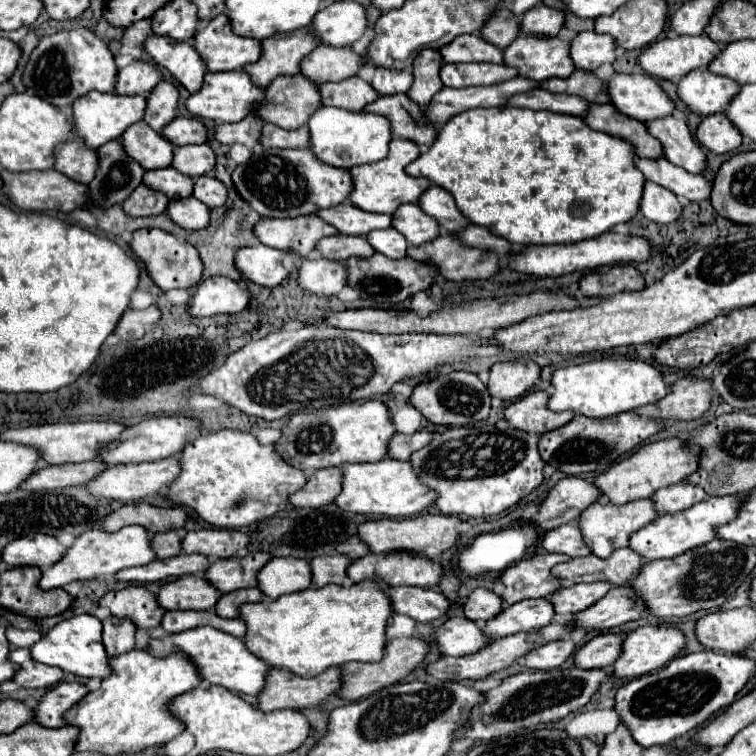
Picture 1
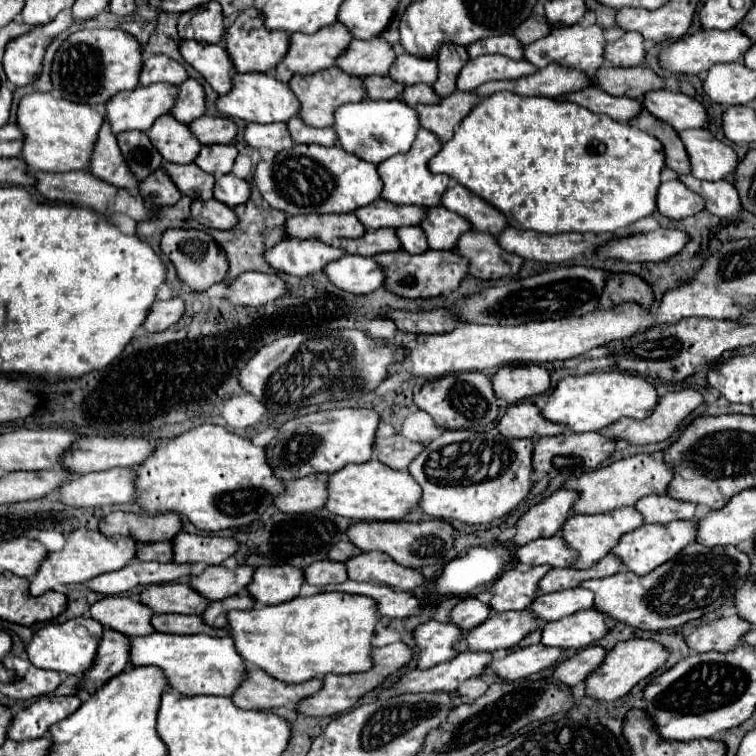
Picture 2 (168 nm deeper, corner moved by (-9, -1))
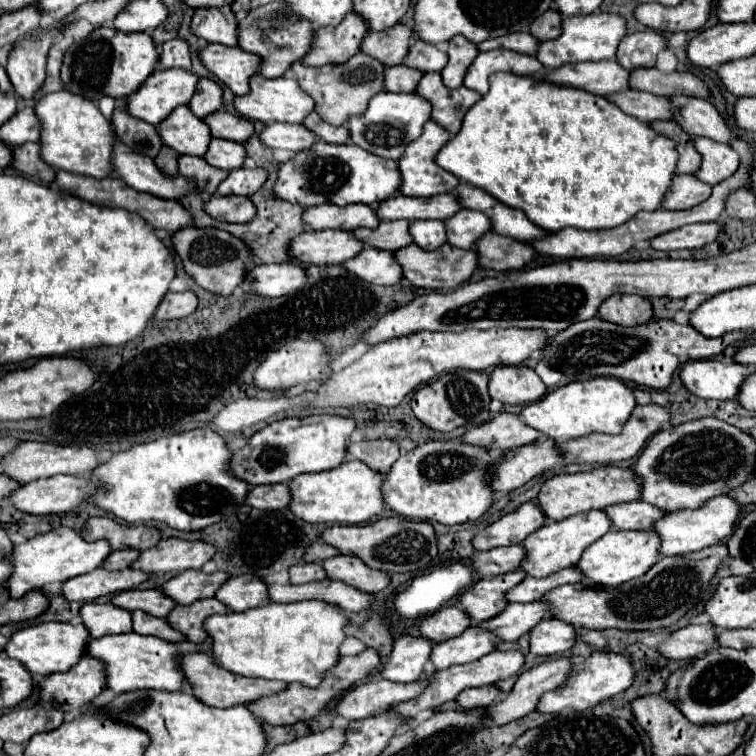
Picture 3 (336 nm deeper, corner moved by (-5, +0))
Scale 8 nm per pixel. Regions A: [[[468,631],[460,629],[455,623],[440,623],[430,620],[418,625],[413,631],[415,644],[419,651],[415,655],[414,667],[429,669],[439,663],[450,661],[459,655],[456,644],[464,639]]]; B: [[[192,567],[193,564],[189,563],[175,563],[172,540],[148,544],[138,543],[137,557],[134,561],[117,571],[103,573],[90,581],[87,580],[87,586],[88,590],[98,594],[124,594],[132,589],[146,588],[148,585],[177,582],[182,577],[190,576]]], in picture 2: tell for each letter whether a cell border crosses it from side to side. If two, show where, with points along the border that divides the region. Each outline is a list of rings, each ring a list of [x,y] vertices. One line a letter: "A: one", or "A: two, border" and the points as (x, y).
A: one
B: two, border (135, 558), (161, 562), (174, 560)

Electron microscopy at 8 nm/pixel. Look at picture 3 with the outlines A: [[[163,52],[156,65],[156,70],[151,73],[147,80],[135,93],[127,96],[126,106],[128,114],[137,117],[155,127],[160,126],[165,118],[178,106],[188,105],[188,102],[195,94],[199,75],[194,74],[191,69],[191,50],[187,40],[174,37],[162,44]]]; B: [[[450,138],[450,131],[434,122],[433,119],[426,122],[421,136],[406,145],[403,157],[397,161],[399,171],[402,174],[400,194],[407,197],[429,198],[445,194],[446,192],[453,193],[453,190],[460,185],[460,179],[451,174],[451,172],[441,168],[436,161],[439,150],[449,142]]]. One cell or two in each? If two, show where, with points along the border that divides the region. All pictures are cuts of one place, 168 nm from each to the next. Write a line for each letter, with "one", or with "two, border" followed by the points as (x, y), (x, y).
A: two, border (156, 69), (164, 69), (166, 67), (189, 69)
B: one

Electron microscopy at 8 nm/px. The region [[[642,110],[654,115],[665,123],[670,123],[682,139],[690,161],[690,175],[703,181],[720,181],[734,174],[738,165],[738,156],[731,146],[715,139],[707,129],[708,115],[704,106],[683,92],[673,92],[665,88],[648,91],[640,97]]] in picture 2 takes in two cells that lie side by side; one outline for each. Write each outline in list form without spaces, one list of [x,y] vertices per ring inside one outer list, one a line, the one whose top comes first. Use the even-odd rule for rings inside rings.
[[[665,88],[652,90],[643,94],[643,97],[640,97],[640,102],[642,110],[647,110],[648,113],[654,115],[657,119],[670,123],[671,127],[677,132],[691,128],[706,128],[709,123],[704,106],[698,100],[683,94],[683,92],[675,93]]]
[[[708,128],[679,131],[690,161],[690,175],[703,181],[720,181],[734,174],[738,156],[731,146],[715,139]]]

